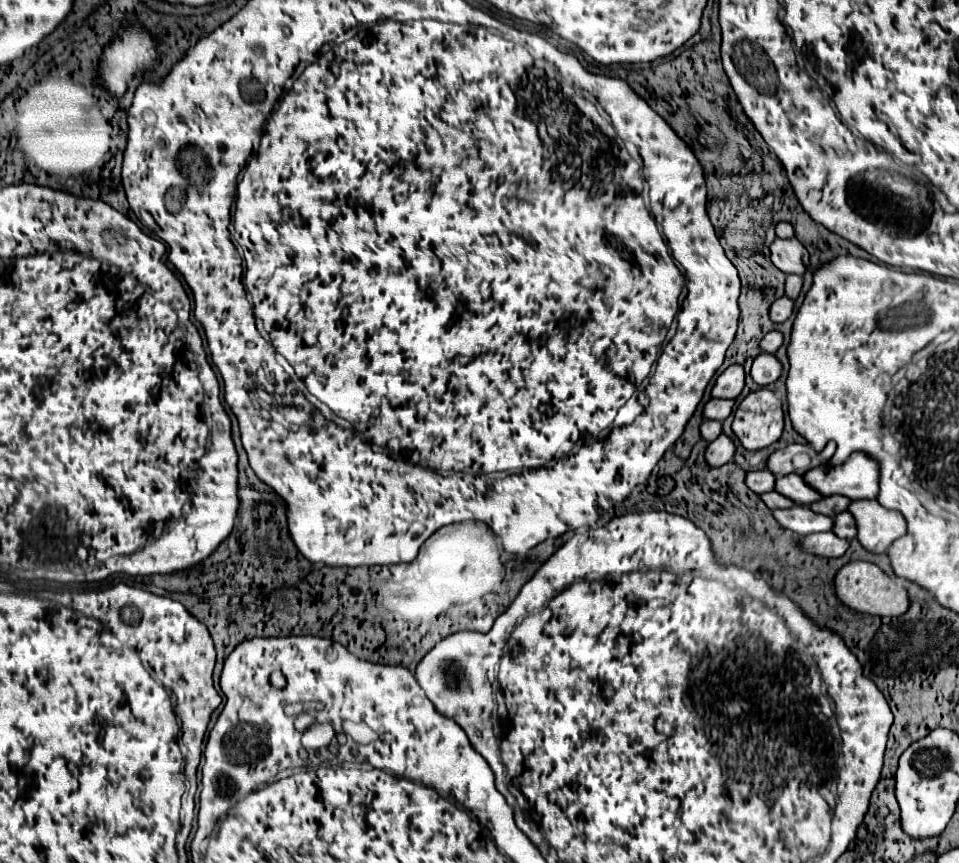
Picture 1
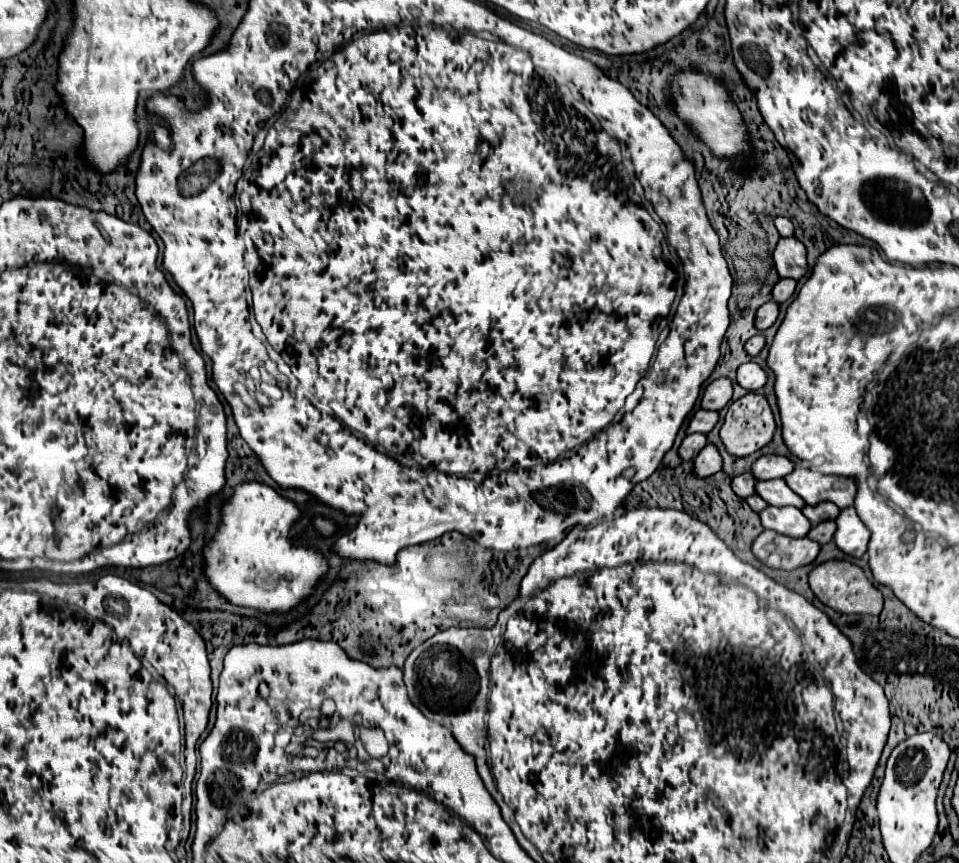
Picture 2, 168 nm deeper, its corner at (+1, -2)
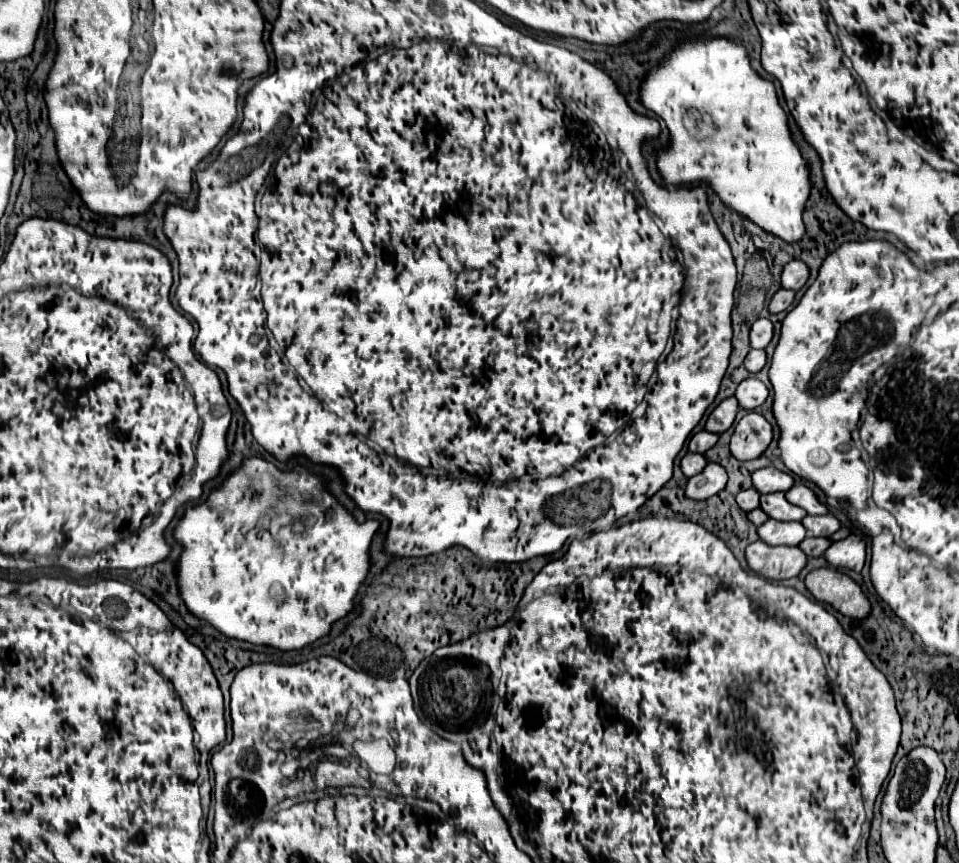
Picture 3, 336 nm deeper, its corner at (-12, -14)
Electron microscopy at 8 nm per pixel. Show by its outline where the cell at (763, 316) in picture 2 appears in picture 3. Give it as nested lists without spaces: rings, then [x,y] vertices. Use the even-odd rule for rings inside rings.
[[[759,318],[753,322],[749,332],[751,348],[765,348],[773,338],[773,324],[767,318]]]

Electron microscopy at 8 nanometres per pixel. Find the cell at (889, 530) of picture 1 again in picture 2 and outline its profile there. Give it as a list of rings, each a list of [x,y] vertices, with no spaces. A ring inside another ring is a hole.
[[[854,506],[844,508],[836,518],[836,524],[838,524],[838,532],[834,538],[836,546],[854,558],[862,558],[866,554],[870,530],[864,526],[864,522],[860,522],[856,508]]]

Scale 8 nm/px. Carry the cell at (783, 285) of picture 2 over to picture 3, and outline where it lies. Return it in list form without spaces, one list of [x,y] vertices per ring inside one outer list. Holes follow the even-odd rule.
[[[779,288],[779,290],[777,290],[777,292],[771,296],[767,310],[769,310],[771,314],[779,314],[779,312],[787,310],[787,308],[791,306],[791,302],[793,302],[793,296],[795,296],[795,294],[793,294],[791,290]]]

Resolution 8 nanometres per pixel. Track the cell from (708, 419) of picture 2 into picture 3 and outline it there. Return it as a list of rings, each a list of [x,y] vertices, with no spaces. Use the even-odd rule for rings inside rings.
[[[701,430],[701,432],[697,432],[697,434],[689,440],[689,452],[705,454],[709,448],[713,448],[713,446],[715,446],[717,438],[719,438],[717,434],[709,434],[709,432]]]

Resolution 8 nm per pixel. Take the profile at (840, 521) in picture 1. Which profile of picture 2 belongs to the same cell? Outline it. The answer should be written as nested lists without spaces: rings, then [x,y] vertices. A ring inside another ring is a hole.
[[[828,520],[828,522],[816,524],[816,526],[810,530],[808,538],[816,540],[816,542],[820,542],[820,544],[828,544],[828,542],[834,540],[834,534],[836,534],[836,522],[834,522],[834,520]]]

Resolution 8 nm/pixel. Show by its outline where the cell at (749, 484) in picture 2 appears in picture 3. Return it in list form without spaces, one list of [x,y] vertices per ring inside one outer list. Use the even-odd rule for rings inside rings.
[[[749,488],[749,490],[739,492],[739,494],[735,496],[735,500],[737,500],[737,504],[739,504],[741,510],[749,512],[749,510],[753,510],[753,508],[759,506],[759,492],[753,490],[753,488]]]

